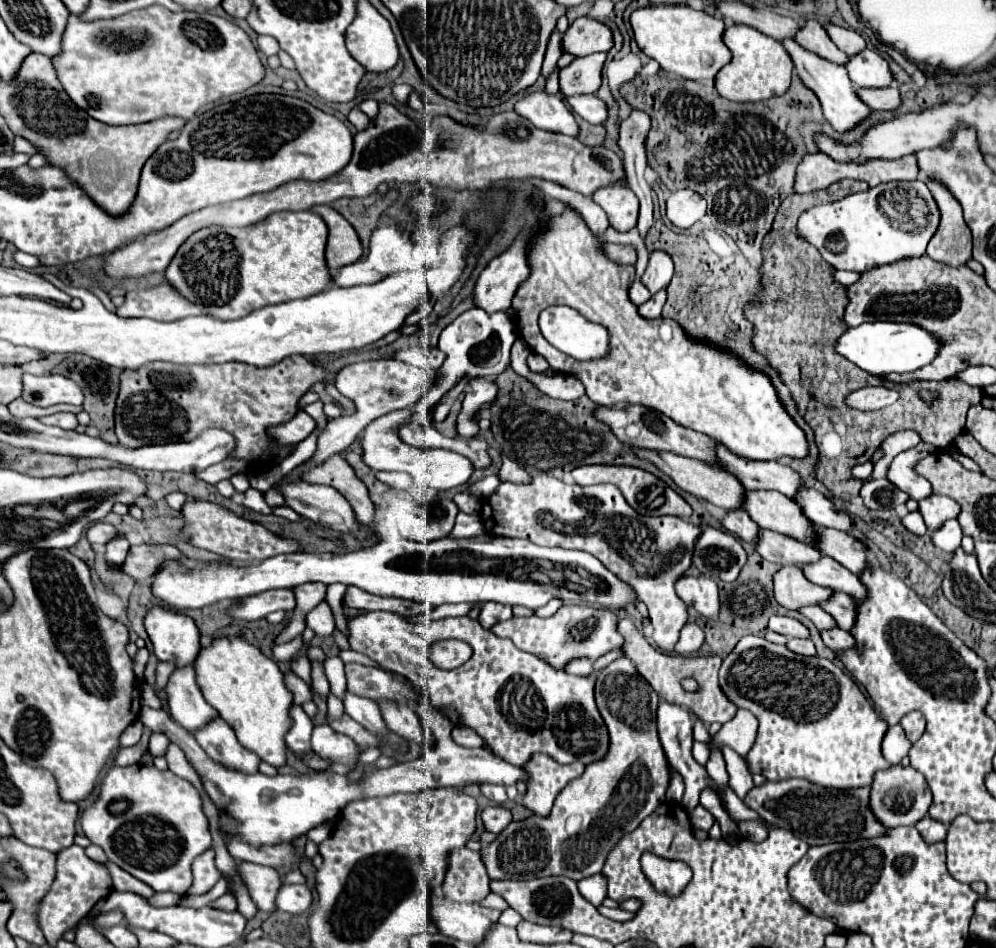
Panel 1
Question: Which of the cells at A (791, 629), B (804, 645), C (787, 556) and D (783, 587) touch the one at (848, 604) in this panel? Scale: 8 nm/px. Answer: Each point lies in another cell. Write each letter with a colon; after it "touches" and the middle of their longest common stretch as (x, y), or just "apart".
A: apart
B: apart
C: apart
D: touches (828, 600)

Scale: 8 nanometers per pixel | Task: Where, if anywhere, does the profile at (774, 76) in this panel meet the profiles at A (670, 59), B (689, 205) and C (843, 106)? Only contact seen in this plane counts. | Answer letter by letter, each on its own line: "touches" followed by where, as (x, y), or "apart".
A: touches (729, 50)
B: apart
C: touches (789, 56)

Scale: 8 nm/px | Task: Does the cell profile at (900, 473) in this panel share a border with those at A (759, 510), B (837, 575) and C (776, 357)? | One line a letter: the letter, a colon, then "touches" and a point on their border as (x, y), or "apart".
A: apart
B: apart
C: touches (930, 444)

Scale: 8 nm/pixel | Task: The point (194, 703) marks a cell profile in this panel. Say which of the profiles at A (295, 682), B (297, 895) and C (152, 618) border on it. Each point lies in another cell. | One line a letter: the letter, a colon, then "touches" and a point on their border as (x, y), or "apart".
A: apart
B: apart
C: touches (183, 667)

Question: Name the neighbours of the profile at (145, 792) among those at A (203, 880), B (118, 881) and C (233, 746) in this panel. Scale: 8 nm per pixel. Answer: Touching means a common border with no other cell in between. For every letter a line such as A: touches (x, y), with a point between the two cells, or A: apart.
A: touches (191, 865)
B: touches (133, 875)
C: apart

